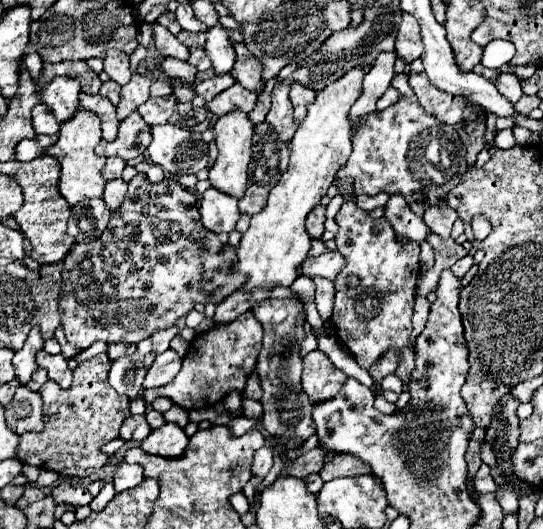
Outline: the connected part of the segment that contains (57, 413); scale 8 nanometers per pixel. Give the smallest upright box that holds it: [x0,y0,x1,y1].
[16,354,130,478]

